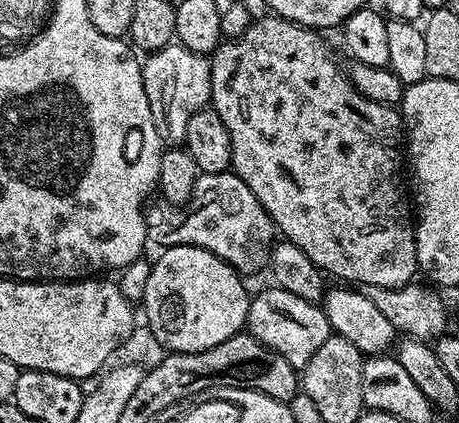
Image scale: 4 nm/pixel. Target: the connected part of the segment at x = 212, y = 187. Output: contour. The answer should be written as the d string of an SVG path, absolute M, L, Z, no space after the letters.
M230 170L219 174L198 175L191 198L180 210L174 210L164 202L157 202L153 209L150 207L145 214L145 235L152 243L154 240L158 244L158 249L174 248L180 244L199 246L203 250L211 250L211 254L241 270L256 252L264 253L274 243L275 229L272 218L263 210L259 198L251 194L247 182L240 180L236 172Z

